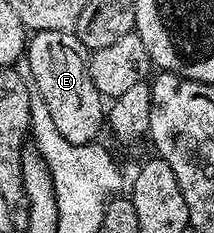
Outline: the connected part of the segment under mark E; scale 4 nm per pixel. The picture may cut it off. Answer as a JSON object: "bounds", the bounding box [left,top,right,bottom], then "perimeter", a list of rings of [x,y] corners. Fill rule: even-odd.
{"bounds":[25,30,105,144],"perimeter":[[[69,30],[61,32],[34,31],[30,35],[25,51],[26,62],[28,68],[31,69],[30,77],[33,79],[34,89],[37,91],[38,97],[39,94],[43,97],[42,109],[49,112],[53,125],[57,127],[57,132],[61,132],[61,136],[65,136],[65,140],[69,140],[69,144],[85,144],[96,141],[100,137],[99,129],[104,129],[105,126],[105,99],[97,92],[97,88],[89,76],[89,52],[81,44],[77,35]]]}

